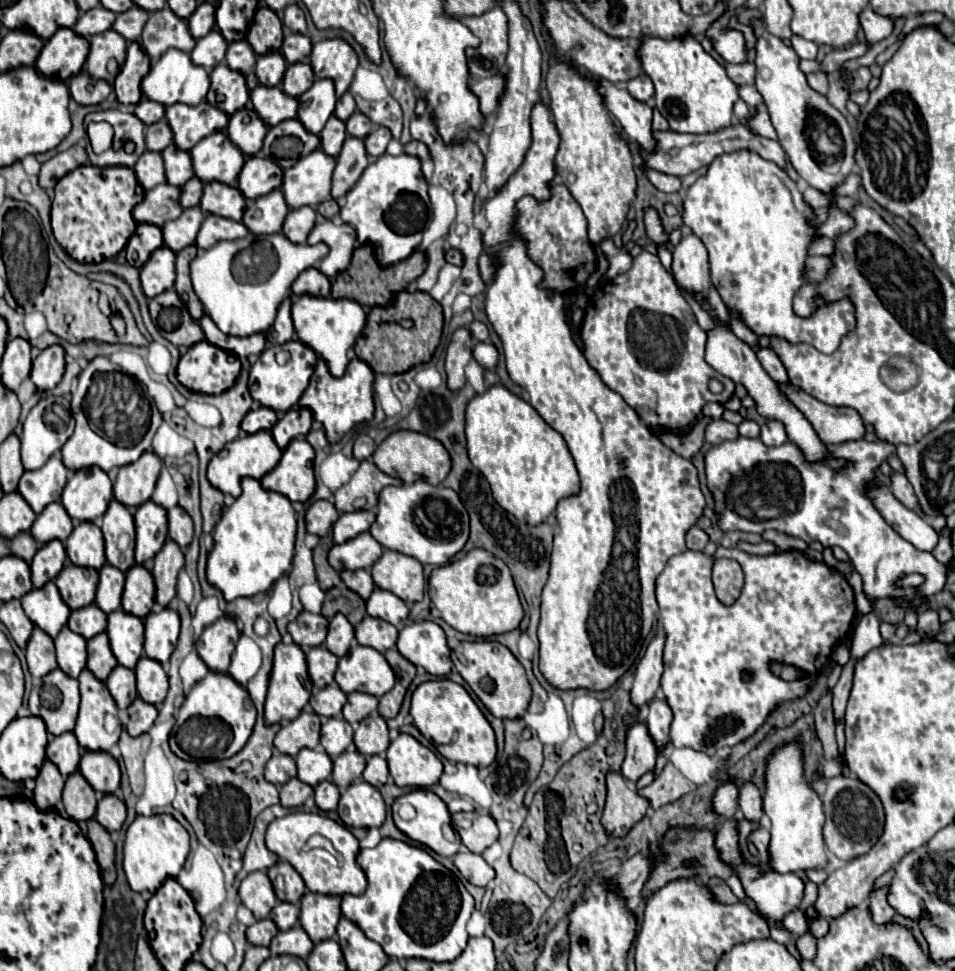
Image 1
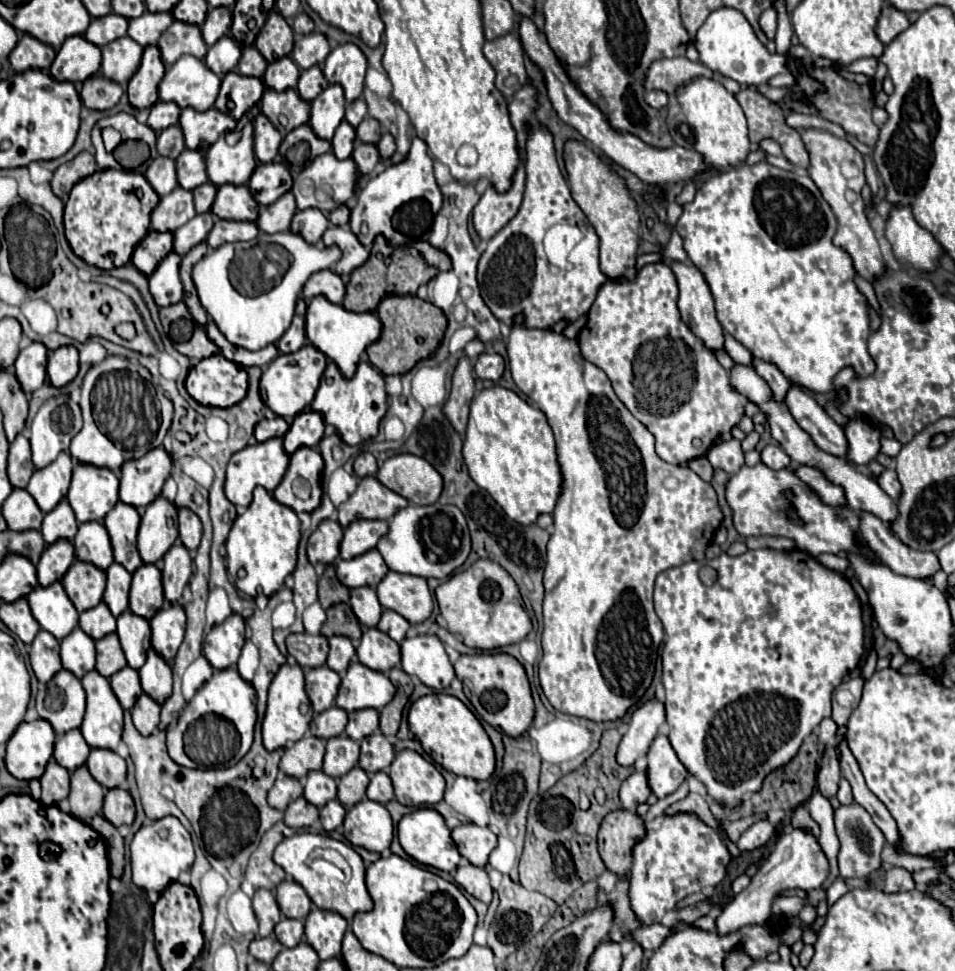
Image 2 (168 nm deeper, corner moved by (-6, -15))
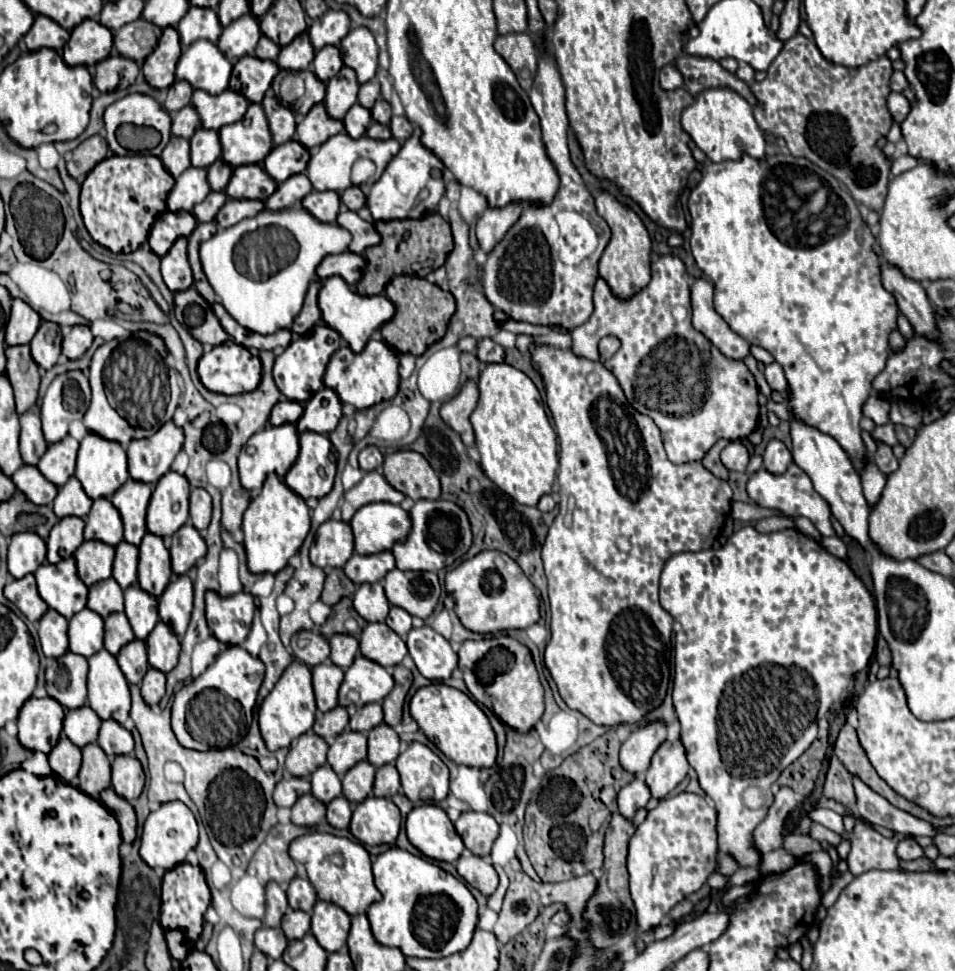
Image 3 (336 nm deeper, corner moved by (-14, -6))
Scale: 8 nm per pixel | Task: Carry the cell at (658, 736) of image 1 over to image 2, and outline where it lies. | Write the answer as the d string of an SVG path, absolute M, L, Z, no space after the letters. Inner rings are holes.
M659 733L653 739L647 759L649 759L649 767L647 767L649 787L657 797L665 797L665 795L673 793L685 779L685 767L677 759L667 735ZM675 771L679 773L679 777L673 777Z

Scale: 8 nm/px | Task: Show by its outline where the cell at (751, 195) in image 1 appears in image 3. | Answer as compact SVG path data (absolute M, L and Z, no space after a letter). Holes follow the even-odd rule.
M775 154L775 156L767 156L763 160L755 160L751 156L741 156L741 160L723 160L719 164L715 164L715 162L705 164L703 178L695 186L695 190L691 190L687 208L689 208L689 216L691 216L691 240L689 240L691 254L697 262L697 266L701 268L701 272L713 282L715 310L725 318L725 322L731 326L731 330L735 334L745 338L749 344L761 346L773 354L773 358L785 370L787 390L789 390L787 406L789 406L793 418L801 420L807 426L817 428L823 434L833 436L841 444L841 448L847 452L855 470L859 472L859 466L863 466L863 454L869 454L861 440L861 426L859 426L859 420L863 416L861 410L863 410L865 400L873 392L875 376L885 368L885 362L891 354L889 334L897 328L899 308L897 308L895 296L891 292L887 292L881 284L881 270L879 270L881 260L879 260L879 254L875 252L877 240L875 240L871 228L861 218L857 202L853 200L853 196L843 188L843 184L837 178L833 178L831 174L827 174L825 170L815 166L813 162L809 162L805 158ZM819 196L825 200L819 202L817 200Z

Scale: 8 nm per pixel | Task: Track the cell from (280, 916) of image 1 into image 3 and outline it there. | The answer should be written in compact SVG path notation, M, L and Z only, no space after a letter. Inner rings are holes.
M287 910L287 914L283 916L283 922L281 922L281 928L289 940L299 940L299 938L303 938L303 934L309 932L311 916L303 910Z

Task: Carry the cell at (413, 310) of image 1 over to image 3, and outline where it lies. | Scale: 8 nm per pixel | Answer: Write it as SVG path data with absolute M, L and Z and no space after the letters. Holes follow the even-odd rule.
M401 274L399 278L393 278L385 288L387 298L395 304L395 316L381 326L383 340L393 346L401 354L415 354L421 356L433 342L441 340L445 336L447 324L455 312L455 298L451 292L441 290L439 286L427 282L425 278L407 276Z

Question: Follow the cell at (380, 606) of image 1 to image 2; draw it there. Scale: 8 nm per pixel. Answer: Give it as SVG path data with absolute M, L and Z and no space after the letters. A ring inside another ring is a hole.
M385 609L379 623L377 623L377 629L387 633L391 639L395 639L397 643L401 643L405 639L405 633L409 629L409 621L399 615L397 611L391 611L391 609Z

